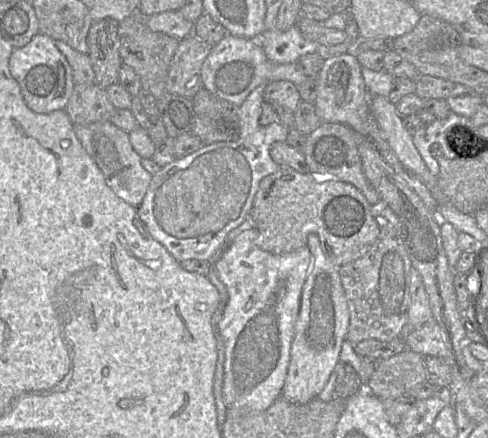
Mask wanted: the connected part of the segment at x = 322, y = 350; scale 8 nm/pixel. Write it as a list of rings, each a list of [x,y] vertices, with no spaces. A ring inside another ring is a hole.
[[[316,234],[308,235],[306,245],[313,257],[313,263],[302,288],[289,367],[281,393],[282,397],[295,404],[307,403],[323,390],[339,362],[341,347],[350,324],[349,307],[339,267],[327,257]]]

